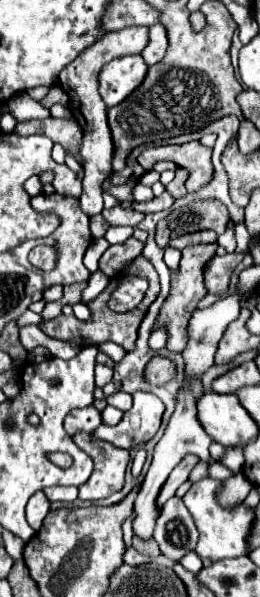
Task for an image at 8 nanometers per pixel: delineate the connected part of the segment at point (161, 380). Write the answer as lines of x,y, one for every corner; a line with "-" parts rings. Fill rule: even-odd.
154,356
146,368
146,378
150,384
156,384
156,386
162,386
166,384
168,380
174,378
174,364
164,360
164,358
158,358

